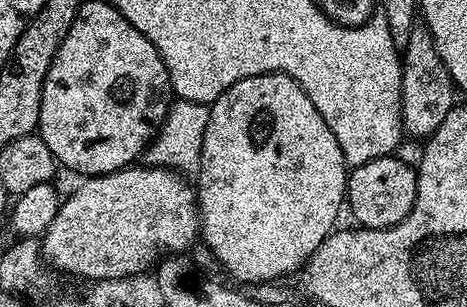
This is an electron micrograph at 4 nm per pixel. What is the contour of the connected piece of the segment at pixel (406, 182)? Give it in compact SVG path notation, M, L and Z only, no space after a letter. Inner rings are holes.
M395 155L383 156L351 169L348 174L346 204L352 207L352 216L357 225L366 228L389 228L402 222L410 214L416 197L417 169Z

